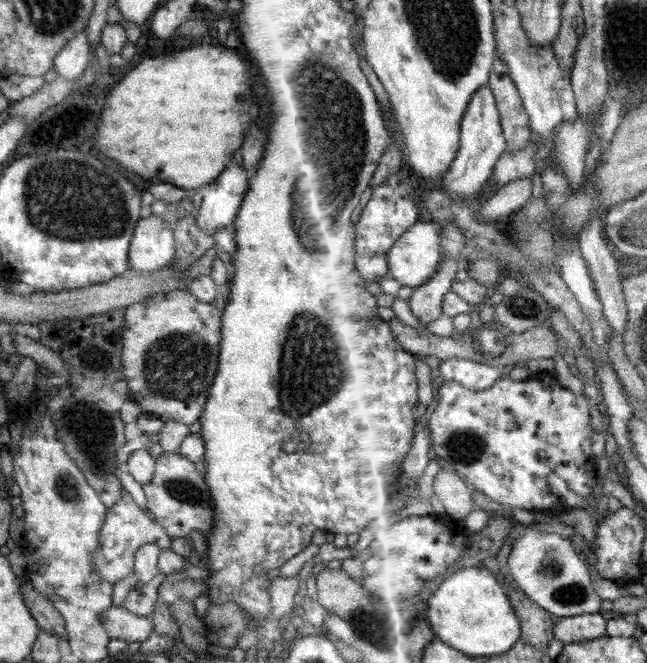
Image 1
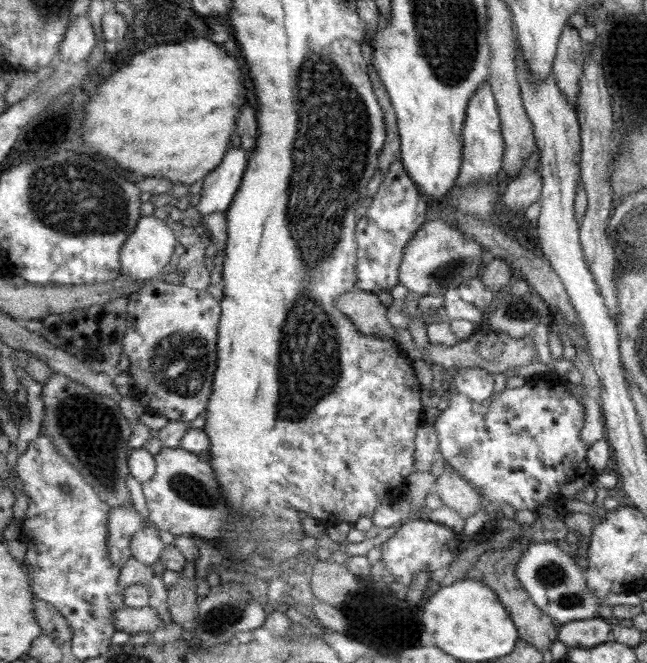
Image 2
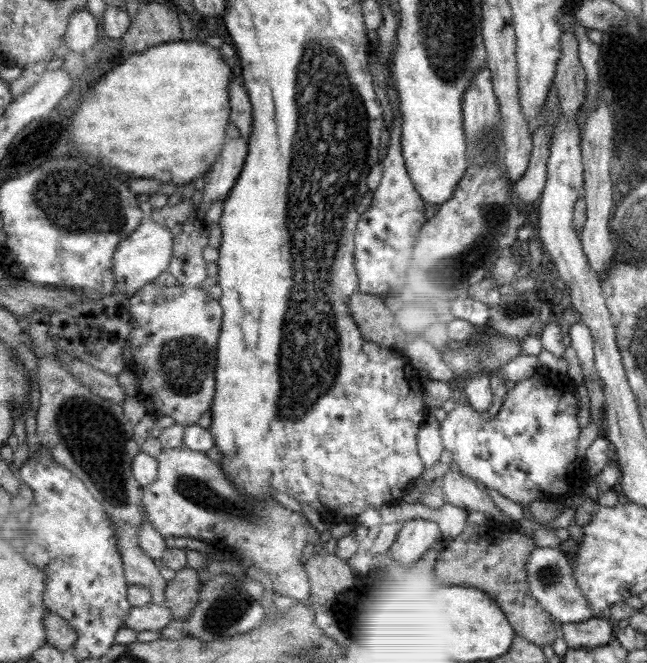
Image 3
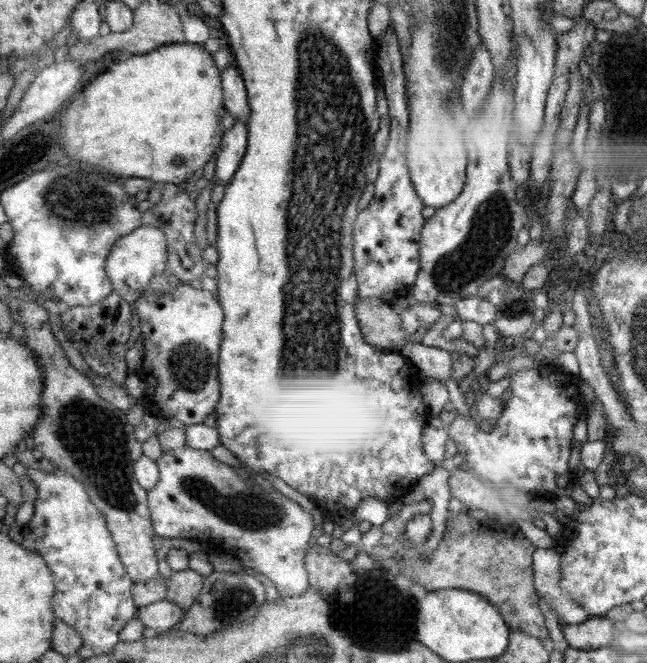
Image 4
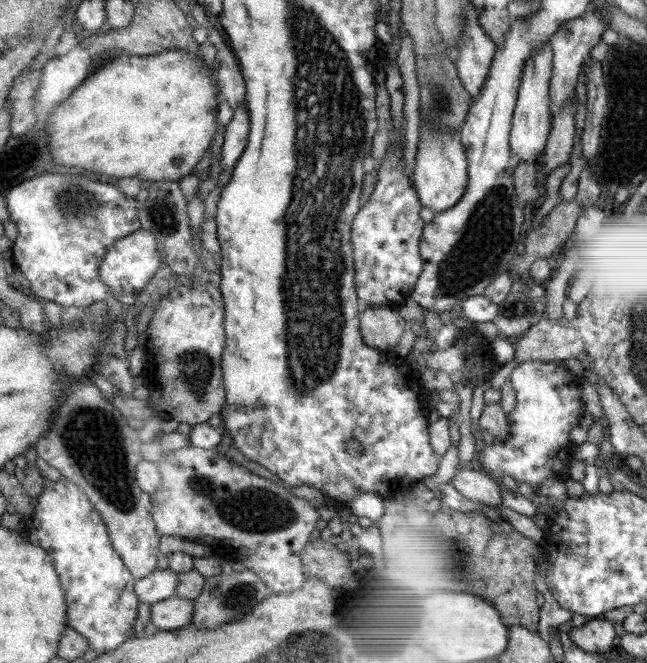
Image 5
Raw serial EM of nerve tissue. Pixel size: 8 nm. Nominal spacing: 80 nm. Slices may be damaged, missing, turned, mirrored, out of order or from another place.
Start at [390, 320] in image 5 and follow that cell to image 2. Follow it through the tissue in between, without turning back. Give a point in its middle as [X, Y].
[366, 312]

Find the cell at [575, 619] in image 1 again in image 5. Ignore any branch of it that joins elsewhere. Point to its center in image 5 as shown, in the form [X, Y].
[599, 636]

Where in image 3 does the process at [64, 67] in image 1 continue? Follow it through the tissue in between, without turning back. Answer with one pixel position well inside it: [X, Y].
[82, 36]

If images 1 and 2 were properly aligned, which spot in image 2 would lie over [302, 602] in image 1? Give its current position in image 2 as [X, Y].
[301, 597]

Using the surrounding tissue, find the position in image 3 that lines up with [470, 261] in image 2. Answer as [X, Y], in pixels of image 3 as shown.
[470, 261]

